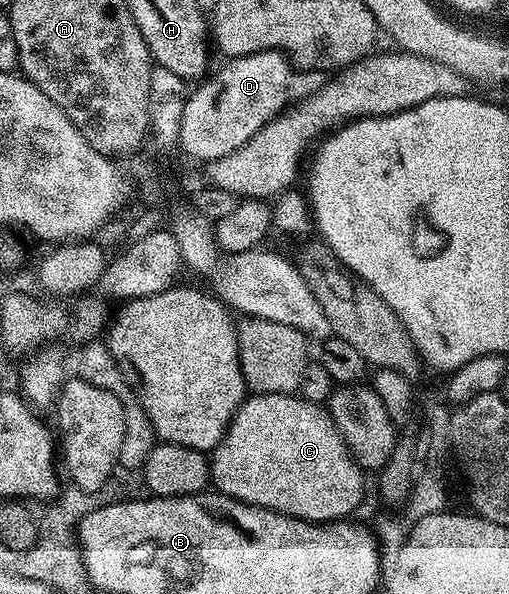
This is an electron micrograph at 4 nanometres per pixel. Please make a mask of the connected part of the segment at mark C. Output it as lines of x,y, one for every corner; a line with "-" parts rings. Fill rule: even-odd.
251,394
235,411
227,433
210,453
210,483
224,496
298,520
330,522
350,517
363,500
364,469
351,457
330,411
298,394

